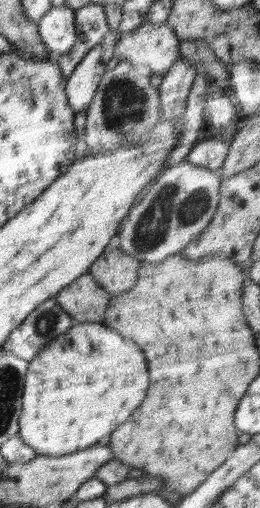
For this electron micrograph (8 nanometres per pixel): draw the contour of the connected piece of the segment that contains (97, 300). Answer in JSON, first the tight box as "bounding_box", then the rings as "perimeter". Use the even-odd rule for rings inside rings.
{"bounding_box":[56,274,110,324],"perimeter":[[[90,274],[76,278],[56,296],[56,301],[75,324],[104,321],[104,312],[110,304],[108,293]]]}

